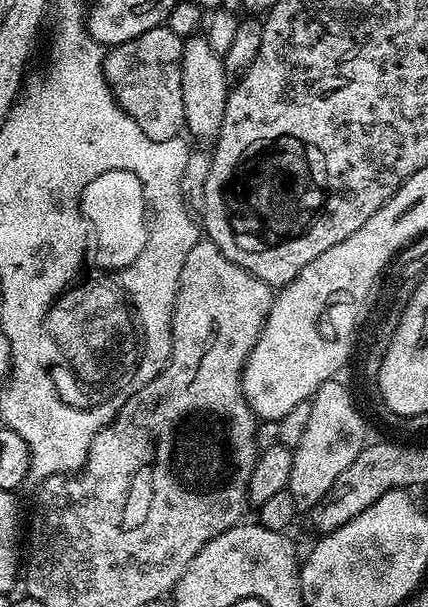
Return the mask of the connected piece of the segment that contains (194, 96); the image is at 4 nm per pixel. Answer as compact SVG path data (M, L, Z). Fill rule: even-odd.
M190 37L184 40L184 44L181 58L184 130L190 131L201 142L198 144L209 145L216 140L219 129L223 125L223 113L231 90L231 81L225 75L224 58L217 55L215 49L211 49L211 45L204 37Z

